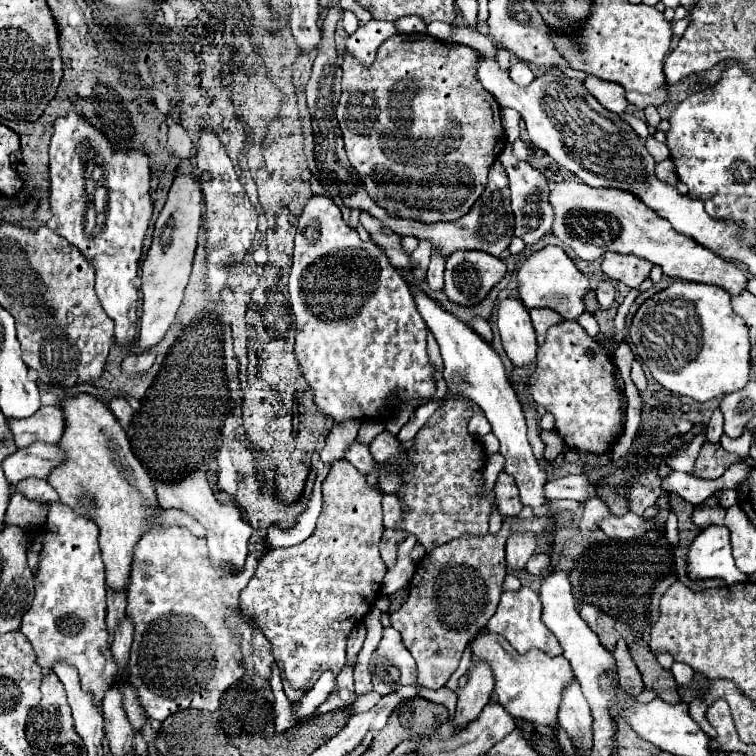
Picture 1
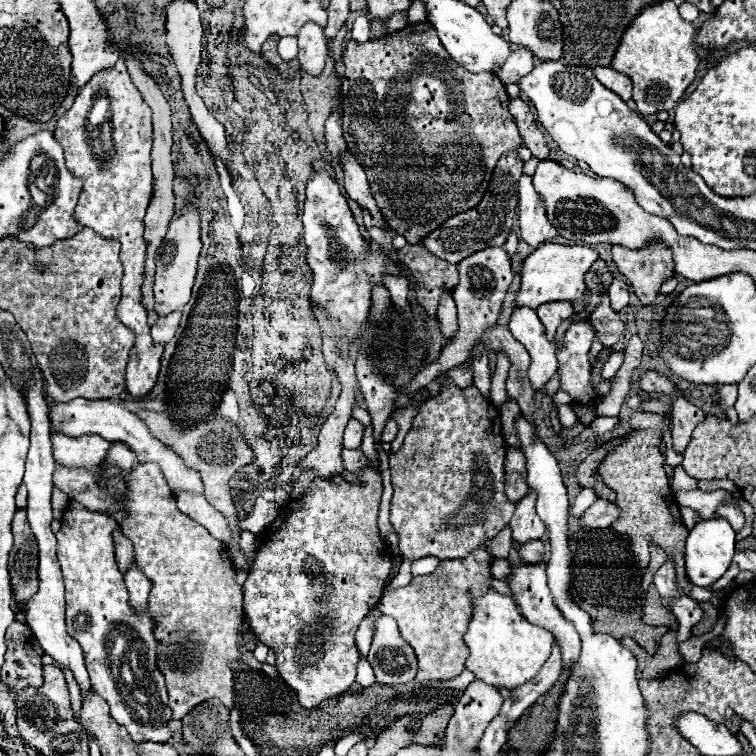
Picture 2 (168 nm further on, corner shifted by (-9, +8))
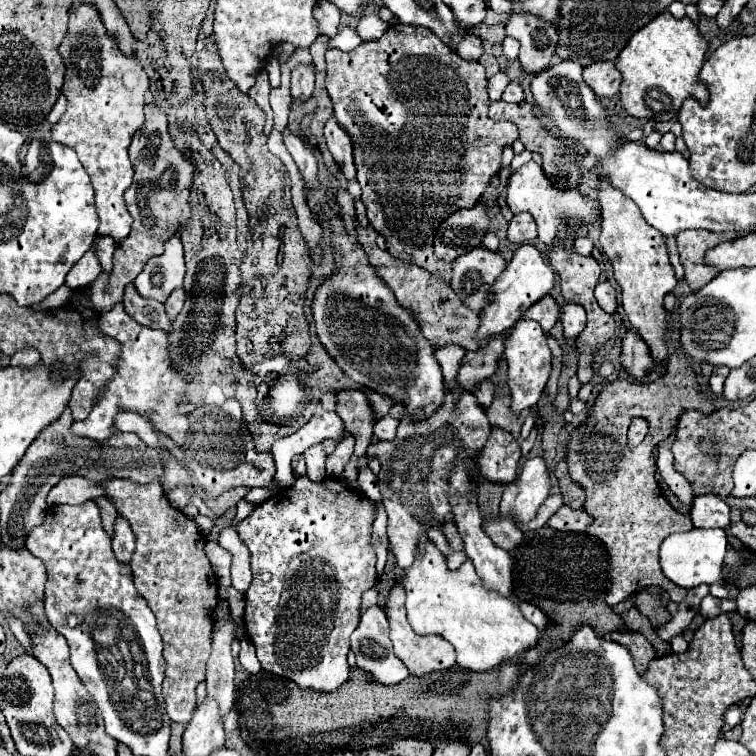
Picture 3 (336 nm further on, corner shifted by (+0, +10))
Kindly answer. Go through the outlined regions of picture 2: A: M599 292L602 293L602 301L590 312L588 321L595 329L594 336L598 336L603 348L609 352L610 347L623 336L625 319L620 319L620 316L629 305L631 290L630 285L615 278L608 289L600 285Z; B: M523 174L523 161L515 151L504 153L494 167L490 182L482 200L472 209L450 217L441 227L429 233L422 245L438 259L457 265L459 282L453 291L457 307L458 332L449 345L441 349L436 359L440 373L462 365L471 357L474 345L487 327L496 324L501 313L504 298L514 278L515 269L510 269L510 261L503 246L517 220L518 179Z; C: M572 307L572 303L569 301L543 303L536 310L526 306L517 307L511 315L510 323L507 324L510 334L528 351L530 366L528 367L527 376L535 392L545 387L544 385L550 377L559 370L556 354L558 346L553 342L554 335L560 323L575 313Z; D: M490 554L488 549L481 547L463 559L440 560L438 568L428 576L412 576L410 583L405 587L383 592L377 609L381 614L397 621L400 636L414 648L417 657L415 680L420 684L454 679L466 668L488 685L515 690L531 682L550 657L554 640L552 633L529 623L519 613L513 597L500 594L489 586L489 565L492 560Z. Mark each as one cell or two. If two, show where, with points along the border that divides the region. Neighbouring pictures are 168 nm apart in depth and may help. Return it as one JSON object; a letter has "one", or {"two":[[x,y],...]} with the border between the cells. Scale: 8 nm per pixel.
{"A":{"two":[[607,289],[606,294],[609,305],[621,313]]},"B":{"two":[[502,246],[488,246],[480,249],[462,258],[456,264]]},"C":{"two":[[536,310],[535,313],[544,327],[544,334],[552,341]]},"D":{"two":[[491,588],[470,601],[472,614],[463,635],[463,642],[468,649],[465,667]]}}

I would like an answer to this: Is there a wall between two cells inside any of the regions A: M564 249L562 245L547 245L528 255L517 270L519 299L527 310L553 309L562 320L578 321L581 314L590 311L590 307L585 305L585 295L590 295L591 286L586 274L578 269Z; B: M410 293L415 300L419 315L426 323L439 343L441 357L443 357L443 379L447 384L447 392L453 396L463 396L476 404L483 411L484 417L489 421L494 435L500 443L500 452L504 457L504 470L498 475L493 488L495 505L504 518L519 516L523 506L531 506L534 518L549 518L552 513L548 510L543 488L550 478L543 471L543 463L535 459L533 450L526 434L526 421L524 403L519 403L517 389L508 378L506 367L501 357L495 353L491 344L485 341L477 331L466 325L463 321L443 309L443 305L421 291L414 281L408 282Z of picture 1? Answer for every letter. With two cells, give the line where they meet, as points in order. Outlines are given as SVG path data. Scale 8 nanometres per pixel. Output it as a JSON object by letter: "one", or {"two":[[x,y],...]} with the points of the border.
{"A":"one","B":{"two":[[503,470],[514,479],[519,491],[520,502],[523,505]]}}

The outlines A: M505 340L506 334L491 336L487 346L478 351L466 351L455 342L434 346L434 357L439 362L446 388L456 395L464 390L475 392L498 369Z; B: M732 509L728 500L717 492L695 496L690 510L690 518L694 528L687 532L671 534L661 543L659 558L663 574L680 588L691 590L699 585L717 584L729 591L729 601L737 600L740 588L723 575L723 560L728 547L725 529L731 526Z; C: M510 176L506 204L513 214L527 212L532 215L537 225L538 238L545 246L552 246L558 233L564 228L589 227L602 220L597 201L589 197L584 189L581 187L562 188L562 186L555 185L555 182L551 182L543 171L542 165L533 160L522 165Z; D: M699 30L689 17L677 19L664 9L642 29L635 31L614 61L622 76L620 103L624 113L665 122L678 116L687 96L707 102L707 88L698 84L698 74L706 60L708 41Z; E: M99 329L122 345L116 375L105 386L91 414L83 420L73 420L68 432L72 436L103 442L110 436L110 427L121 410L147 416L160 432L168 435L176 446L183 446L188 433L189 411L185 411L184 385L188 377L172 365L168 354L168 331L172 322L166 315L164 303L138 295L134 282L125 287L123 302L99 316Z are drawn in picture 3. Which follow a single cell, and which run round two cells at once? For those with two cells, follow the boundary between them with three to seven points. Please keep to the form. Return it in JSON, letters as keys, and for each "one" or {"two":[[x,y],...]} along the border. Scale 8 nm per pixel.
{"A":{"two":[[466,351],[460,360],[455,375],[456,383],[463,390]]},"B":{"two":[[694,528],[718,527],[723,530]]},"C":"one","D":"one","E":{"two":[[123,302],[124,308],[138,322],[166,332]]}}

